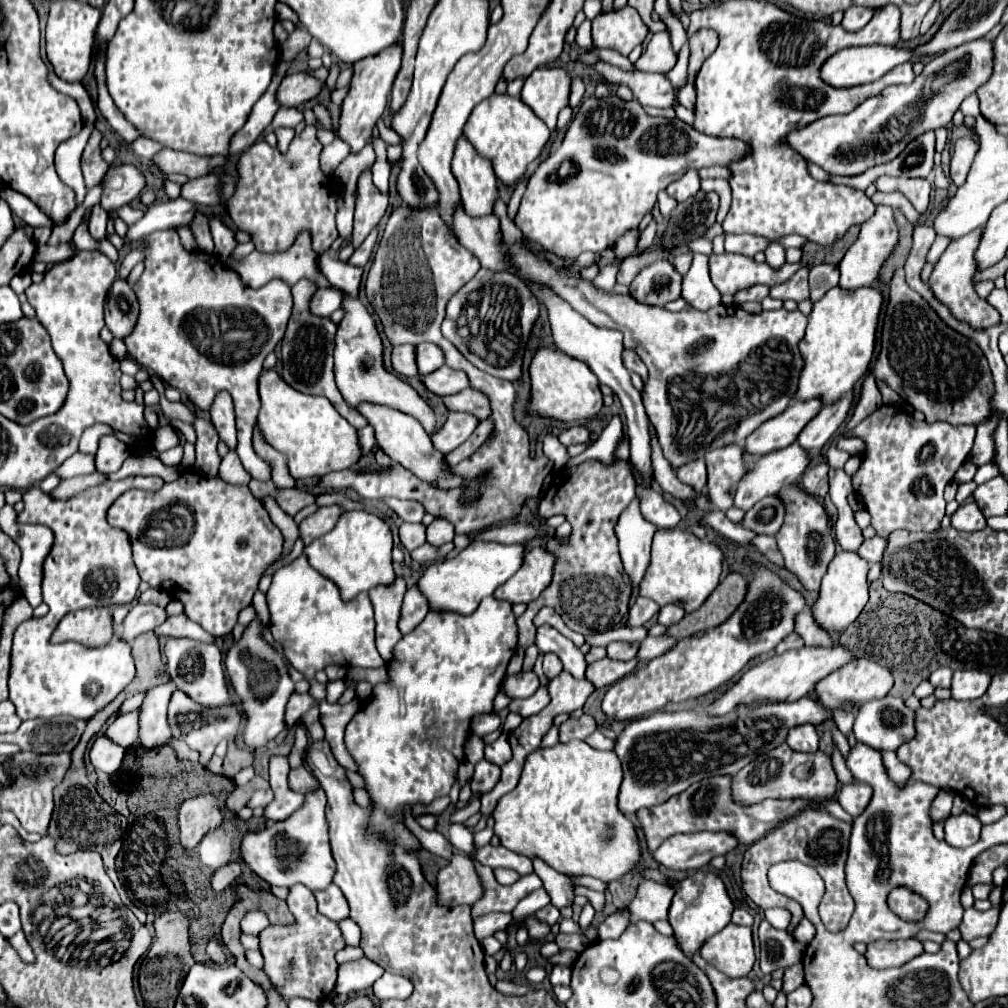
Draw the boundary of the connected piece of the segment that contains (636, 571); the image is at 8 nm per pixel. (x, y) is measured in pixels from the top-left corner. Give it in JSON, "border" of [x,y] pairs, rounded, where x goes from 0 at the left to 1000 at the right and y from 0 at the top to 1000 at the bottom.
{"border":[[[630,495],[618,507],[618,513],[614,513],[614,521],[610,523],[610,527],[614,533],[614,549],[620,561],[620,568],[626,576],[626,582],[632,584],[644,563],[646,535],[652,523],[638,515],[634,507],[634,495]]]}

